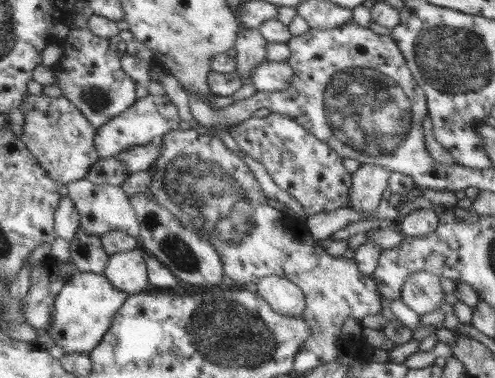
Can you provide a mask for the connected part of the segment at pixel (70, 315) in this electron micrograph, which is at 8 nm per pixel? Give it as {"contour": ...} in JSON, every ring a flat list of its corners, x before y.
{"contour":[[76,272,58,296,56,318,47,332,66,353,91,355,112,330,116,315,129,297,130,294,117,288,106,274]]}

